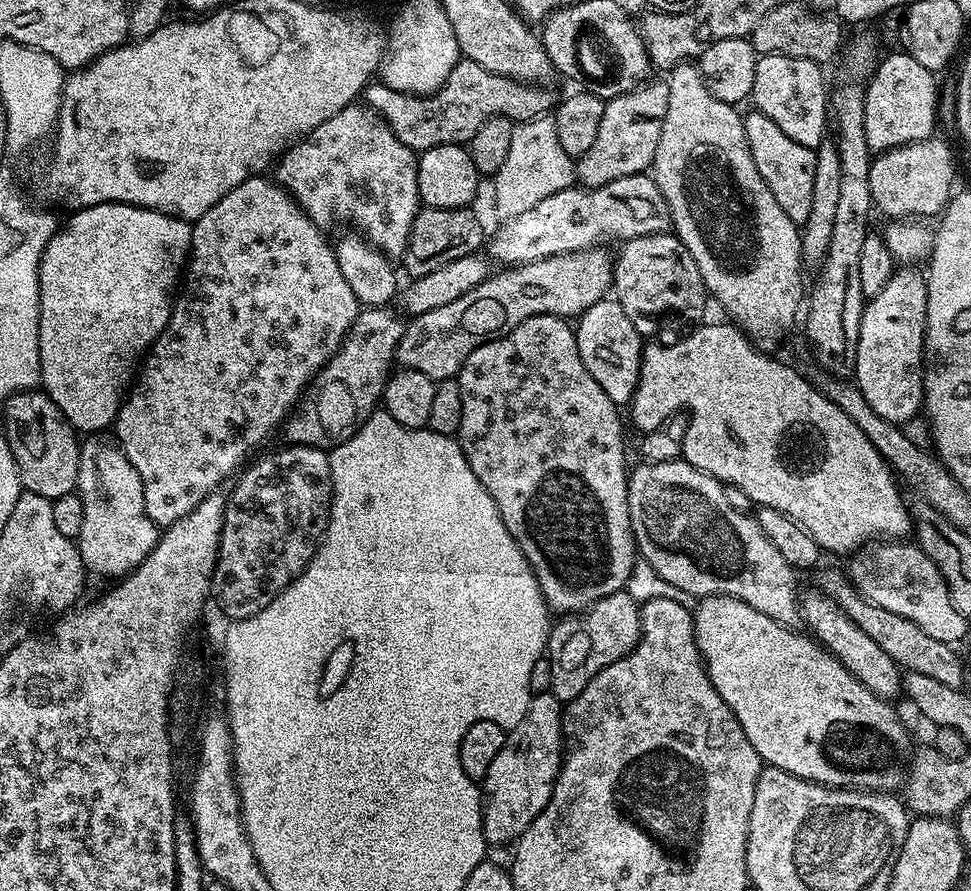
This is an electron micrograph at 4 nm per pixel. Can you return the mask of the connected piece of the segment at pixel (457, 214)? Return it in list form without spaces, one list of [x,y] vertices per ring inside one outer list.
[[[421,207],[416,213],[410,238],[406,242],[406,250],[402,257],[404,268],[409,277],[430,274],[438,270],[438,266],[446,266],[446,262],[454,262],[454,258],[466,258],[481,251],[486,235],[478,226],[478,220],[468,208],[442,210],[441,208]]]

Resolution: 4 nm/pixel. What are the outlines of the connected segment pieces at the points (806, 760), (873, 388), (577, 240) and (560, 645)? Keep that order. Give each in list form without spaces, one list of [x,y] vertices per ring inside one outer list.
[[[729,596],[703,597],[694,609],[692,625],[700,658],[708,672],[710,682],[718,690],[722,702],[730,706],[734,718],[738,718],[746,738],[750,738],[750,746],[758,750],[761,761],[765,765],[781,768],[798,778],[810,780],[813,784],[824,784],[827,788],[854,788],[862,792],[883,792],[885,794],[896,794],[903,789],[910,757],[914,752],[914,743],[912,744],[911,738],[908,737],[907,726],[900,721],[899,714],[892,709],[893,705],[889,701],[878,698],[878,694],[866,690],[866,686],[862,686],[862,682],[858,682],[858,678],[854,678],[854,674],[850,674],[850,670],[842,666],[838,658],[831,656],[824,645],[816,643],[811,635],[799,636],[798,633],[792,632],[796,630],[791,627],[774,622],[774,618],[766,618],[766,614],[754,610],[754,606],[746,606],[746,602]]]
[[[916,266],[897,267],[890,282],[865,303],[856,347],[854,383],[862,390],[862,398],[870,402],[870,410],[874,410],[878,418],[901,426],[919,417],[924,406],[928,281],[925,273],[918,269]]]
[[[640,173],[598,188],[573,186],[560,190],[530,210],[503,219],[497,232],[489,235],[484,250],[491,261],[515,266],[578,249],[618,244],[634,237],[665,232],[670,227],[669,206],[656,181],[651,175]]]
[[[626,590],[615,592],[579,614],[568,614],[551,625],[546,645],[550,662],[550,691],[561,702],[578,698],[582,690],[606,666],[618,662],[640,640],[641,605]]]

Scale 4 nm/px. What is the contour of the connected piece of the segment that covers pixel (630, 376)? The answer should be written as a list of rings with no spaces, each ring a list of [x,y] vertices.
[[[605,298],[594,302],[590,310],[578,317],[575,325],[578,354],[582,358],[582,366],[590,370],[590,378],[606,390],[606,398],[618,406],[631,405],[632,395],[638,386],[640,377],[640,357],[646,347],[640,341],[640,328],[630,318],[626,318],[626,310],[614,298]]]

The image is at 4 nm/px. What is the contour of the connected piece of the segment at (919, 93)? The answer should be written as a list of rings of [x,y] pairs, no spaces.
[[[897,50],[889,54],[885,60],[877,63],[876,71],[864,89],[864,109],[866,110],[866,142],[873,153],[885,152],[887,148],[897,148],[903,144],[912,144],[916,140],[926,140],[933,135],[935,124],[938,124],[938,87],[937,77],[926,66],[914,62],[908,53]]]

